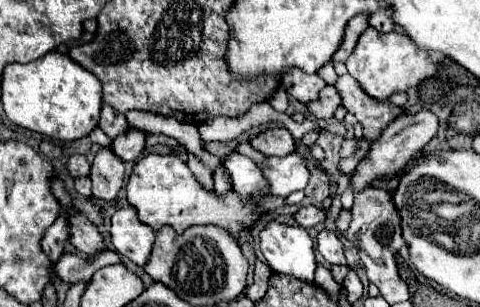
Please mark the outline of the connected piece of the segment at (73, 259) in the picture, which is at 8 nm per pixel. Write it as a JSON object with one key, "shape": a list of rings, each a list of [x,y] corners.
{"shape":[[[104,251],[92,259],[80,257],[76,253],[64,253],[54,265],[54,273],[66,283],[78,283],[78,281],[88,281],[94,275],[94,271],[98,271],[100,267],[108,263],[118,263],[118,261],[120,261],[120,255],[116,251]]]}

